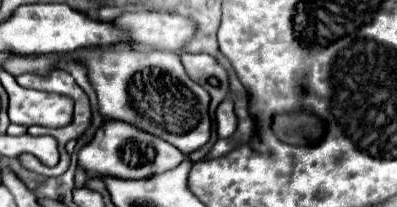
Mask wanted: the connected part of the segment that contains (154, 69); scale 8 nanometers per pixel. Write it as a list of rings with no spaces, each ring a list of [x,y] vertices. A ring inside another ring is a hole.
[[[94,50],[78,56],[88,68],[88,78],[98,94],[104,120],[132,124],[152,136],[158,136],[182,154],[190,154],[210,140],[210,96],[192,82],[176,52],[138,52],[138,50]]]

